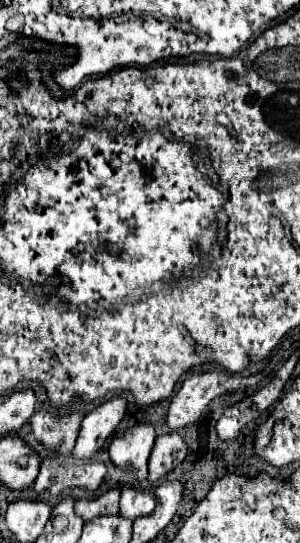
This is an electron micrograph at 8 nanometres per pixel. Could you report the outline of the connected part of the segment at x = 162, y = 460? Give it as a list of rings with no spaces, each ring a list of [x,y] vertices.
[[[163,434],[155,438],[155,446],[149,458],[149,476],[147,482],[155,484],[163,476],[167,476],[175,466],[183,462],[187,456],[187,444],[179,434]]]

